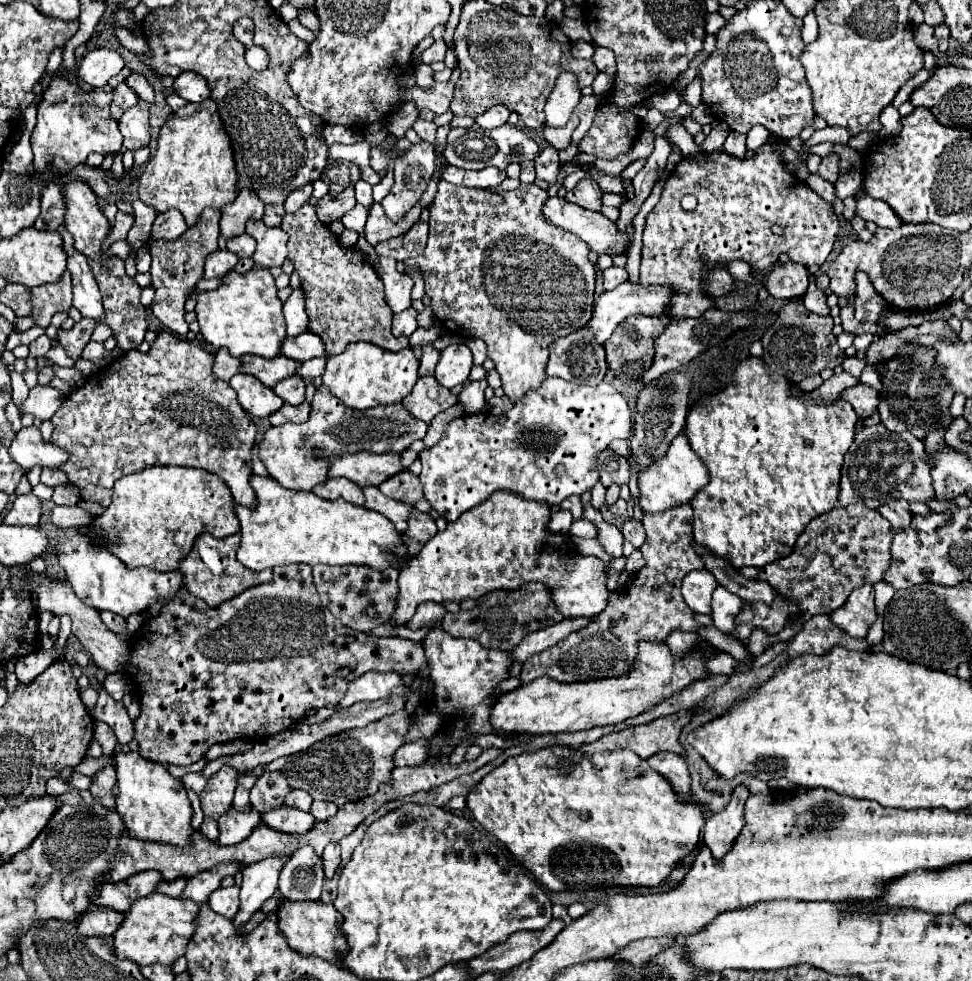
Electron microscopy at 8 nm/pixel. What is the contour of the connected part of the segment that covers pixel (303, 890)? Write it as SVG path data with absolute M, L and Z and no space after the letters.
M302 846L284 864L278 890L290 900L318 900L324 880L322 858L314 852L314 848Z

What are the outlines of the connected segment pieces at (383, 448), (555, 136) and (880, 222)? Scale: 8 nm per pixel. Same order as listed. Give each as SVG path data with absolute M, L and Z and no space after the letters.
M320 386L314 394L314 400L310 404L310 418L304 424L292 424L286 422L278 428L270 428L264 434L264 440L260 442L260 458L272 478L276 478L280 484L292 490L312 490L316 484L320 484L326 478L326 462L312 456L314 448L322 448L326 456L338 454L338 452L356 452L356 450L368 450L368 452L402 452L406 450L414 440L422 440L428 426L420 420L414 420L402 404L392 406L376 406L366 412L350 410L346 408L336 396L330 394L326 386Z
M572 114L566 126L562 126L562 128L544 128L544 138L546 138L546 140L550 142L550 146L554 146L556 150L564 150L564 148L568 148L570 138L572 138L572 132L576 130L578 124L578 116Z
M864 196L864 198L856 200L856 214L864 220L874 222L880 228L900 228L904 224L898 218L898 214L892 208L888 208L886 202L874 200L870 196Z

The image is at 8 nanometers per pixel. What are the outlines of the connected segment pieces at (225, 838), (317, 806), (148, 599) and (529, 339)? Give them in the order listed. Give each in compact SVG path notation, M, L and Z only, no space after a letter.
M230 808L230 812L226 812L218 822L220 822L218 844L234 846L240 840L246 840L246 836L250 836L250 832L260 824L260 812L256 810L238 812Z
M324 800L314 802L312 808L310 808L310 814L312 814L316 820L328 820L328 818L332 818L336 812L338 812L338 806L336 806L334 802L324 802Z
M58 528L56 530L56 558L66 572L66 580L72 584L74 594L88 606L96 610L110 610L124 618L130 614L144 612L152 602L162 598L164 602L182 588L182 574L174 572L154 572L148 568L126 568L122 560L118 560L106 548L92 544L92 540L78 532L76 528Z
M440 178L438 182L438 192L436 198L430 206L430 236L428 236L428 246L424 250L422 256L414 258L414 260L406 260L406 272L410 266L420 266L422 268L422 276L426 282L426 294L432 298L432 310L438 316L438 320L442 322L442 326L452 332L460 332L466 338L482 338L488 346L488 358L494 360L496 370L500 374L502 380L502 388L504 394L512 400L512 402L520 402L530 390L538 390L542 386L542 382L546 380L546 364L548 364L548 348L552 342L556 342L562 336L568 336L570 332L576 332L580 328L586 326L586 322L592 316L592 308L594 308L594 282L596 282L596 272L594 272L594 264L588 260L588 244L584 240L578 240L578 236L574 236L572 232L566 232L562 228L550 228L550 224L546 224L546 220L542 220L540 208L542 202L546 200L546 190L538 188L536 184L520 184L516 190L510 190L506 194L490 194L488 190L482 188L466 188L466 186L454 186L446 180Z

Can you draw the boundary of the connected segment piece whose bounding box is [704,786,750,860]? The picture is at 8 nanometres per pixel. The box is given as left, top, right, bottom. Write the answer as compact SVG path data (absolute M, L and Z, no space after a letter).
M746 786L734 788L730 804L722 812L712 814L706 820L704 844L706 844L706 848L710 848L710 852L716 860L720 860L732 848L734 840L738 838L738 834L744 826L744 802L748 796L750 796L750 792Z

